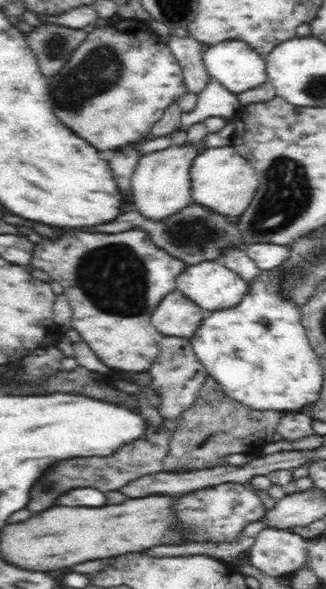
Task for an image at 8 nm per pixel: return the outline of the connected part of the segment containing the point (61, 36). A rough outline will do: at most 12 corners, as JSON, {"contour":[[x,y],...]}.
{"contour":[[46,23],[25,35],[40,71],[53,76],[88,33]]}

